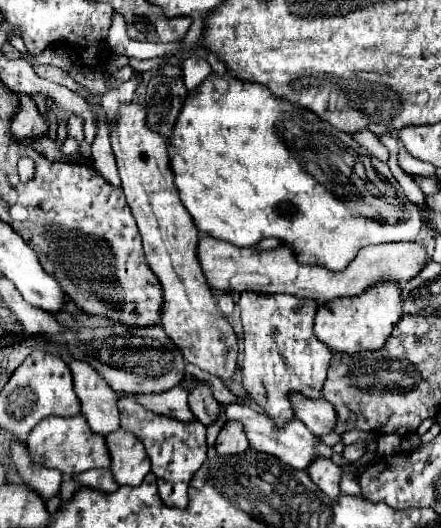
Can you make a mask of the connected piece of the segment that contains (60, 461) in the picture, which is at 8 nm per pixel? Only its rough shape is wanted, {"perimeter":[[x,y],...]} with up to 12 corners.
{"perimeter":[[42,419],[24,441],[34,463],[76,475],[110,467],[86,419]]}

